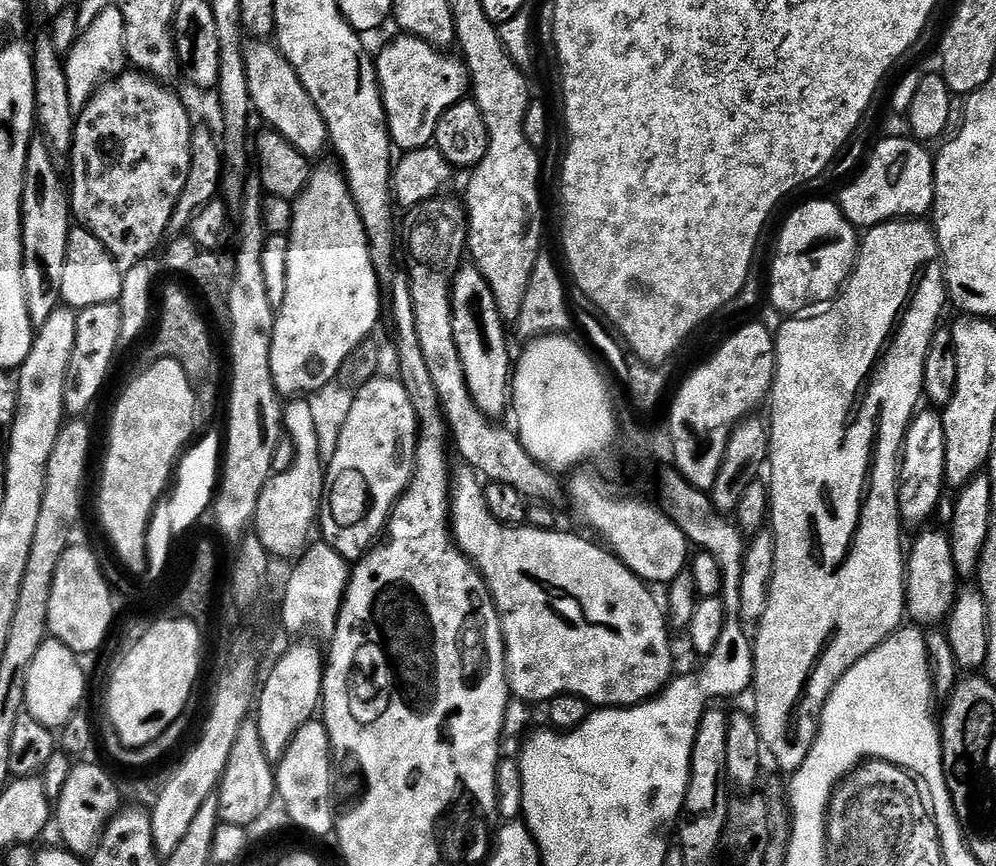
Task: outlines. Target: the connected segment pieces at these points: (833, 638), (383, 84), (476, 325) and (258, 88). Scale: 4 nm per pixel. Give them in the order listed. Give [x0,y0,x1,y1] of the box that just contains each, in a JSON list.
[[754,218,946,721],[374,34,470,153],[452,262,514,417],[246,47,329,158]]

